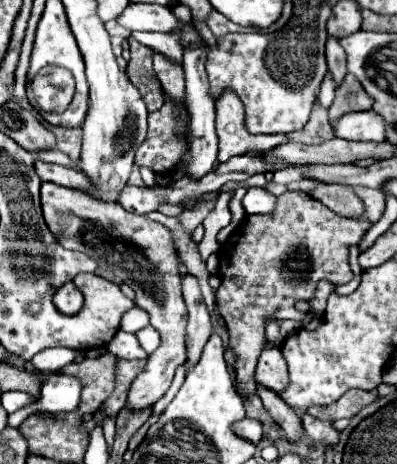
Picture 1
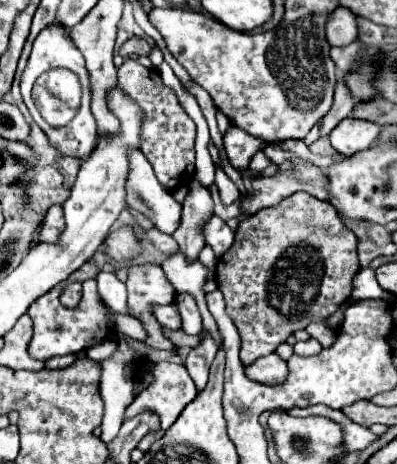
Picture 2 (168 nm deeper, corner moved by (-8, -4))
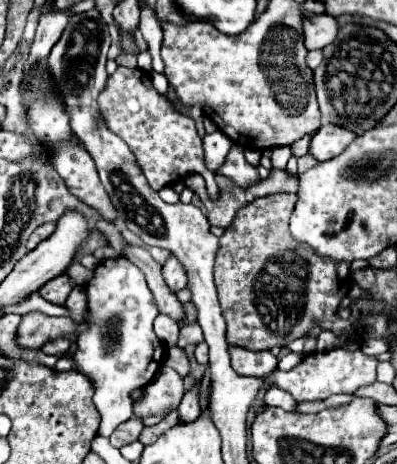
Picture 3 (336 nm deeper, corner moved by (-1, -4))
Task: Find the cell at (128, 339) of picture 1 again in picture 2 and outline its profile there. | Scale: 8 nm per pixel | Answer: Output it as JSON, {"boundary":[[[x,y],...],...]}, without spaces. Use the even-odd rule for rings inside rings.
{"boundary":[[[156,363],[152,369],[152,383],[136,395],[132,405],[126,409],[126,419],[132,419],[144,411],[154,411],[160,417],[162,429],[166,431],[184,407],[194,401],[196,385],[184,365],[178,363]]]}

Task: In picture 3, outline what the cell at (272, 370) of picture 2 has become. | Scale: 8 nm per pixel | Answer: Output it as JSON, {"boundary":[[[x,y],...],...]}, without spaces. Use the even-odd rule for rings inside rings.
{"boundary":[[[231,347],[231,367],[239,375],[263,377],[277,369],[277,357],[271,351],[247,351],[241,347]]]}

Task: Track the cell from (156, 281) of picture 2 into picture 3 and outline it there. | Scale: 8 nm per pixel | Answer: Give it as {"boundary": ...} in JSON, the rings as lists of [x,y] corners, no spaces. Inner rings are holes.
{"boundary":[[[115,257],[99,263],[95,277],[87,283],[87,301],[91,319],[89,329],[79,335],[77,351],[73,355],[77,369],[91,379],[95,387],[93,403],[101,415],[99,435],[109,437],[115,427],[133,417],[133,389],[145,387],[157,373],[165,347],[153,331],[153,319],[159,309],[147,281],[127,257]]]}

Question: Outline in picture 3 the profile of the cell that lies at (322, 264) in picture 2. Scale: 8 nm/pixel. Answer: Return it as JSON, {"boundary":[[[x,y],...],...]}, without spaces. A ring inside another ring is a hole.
{"boundary":[[[267,195],[249,203],[237,211],[233,223],[225,229],[225,235],[219,239],[221,249],[215,259],[215,285],[219,291],[219,303],[223,317],[227,321],[227,341],[235,347],[245,347],[249,351],[273,349],[275,345],[285,347],[293,339],[305,335],[313,325],[329,329],[337,335],[353,333],[357,329],[357,319],[337,317],[337,309],[351,289],[351,263],[349,261],[325,261],[317,257],[309,245],[293,241],[289,233],[289,217],[295,209],[297,195]]]}

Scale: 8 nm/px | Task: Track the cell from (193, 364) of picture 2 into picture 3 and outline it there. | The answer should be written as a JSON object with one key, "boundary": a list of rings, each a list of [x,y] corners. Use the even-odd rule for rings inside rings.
{"boundary":[[[197,381],[197,383],[193,385],[193,389],[185,393],[185,397],[183,397],[181,405],[179,405],[181,421],[193,421],[193,419],[197,419],[197,415],[201,413],[199,393],[201,393],[201,381]]]}

